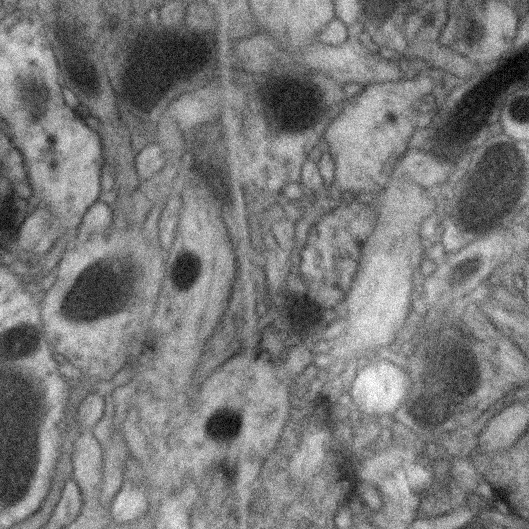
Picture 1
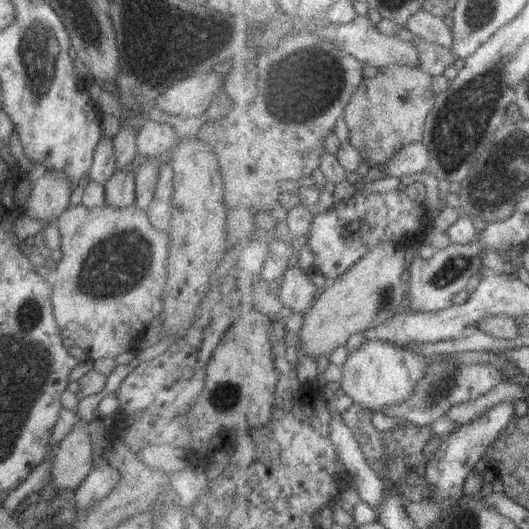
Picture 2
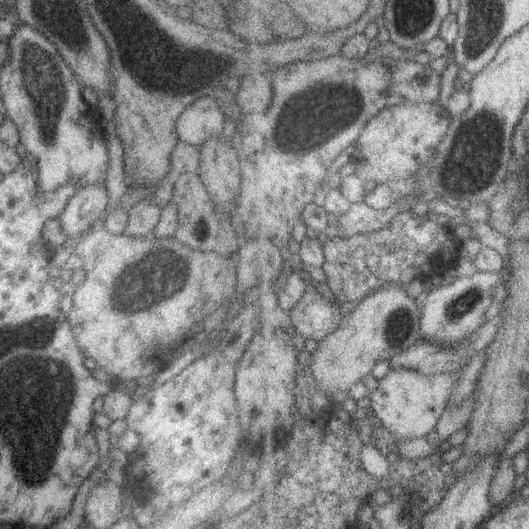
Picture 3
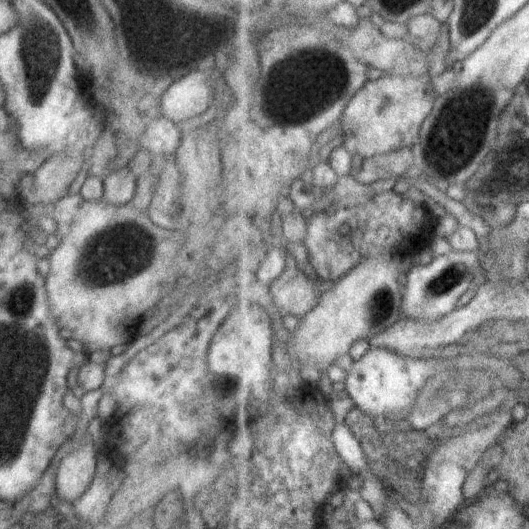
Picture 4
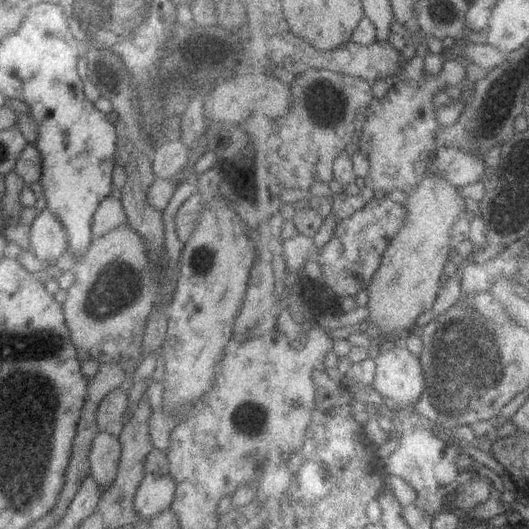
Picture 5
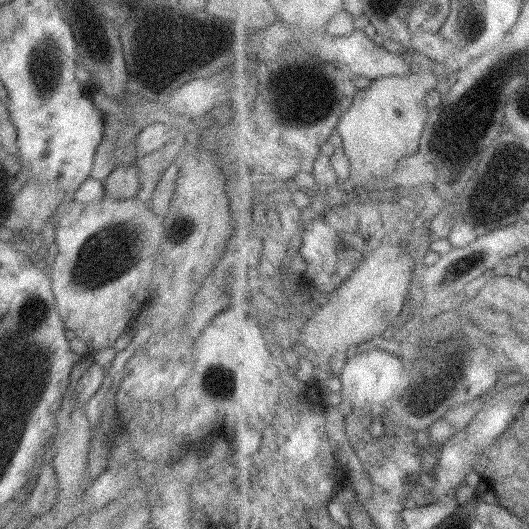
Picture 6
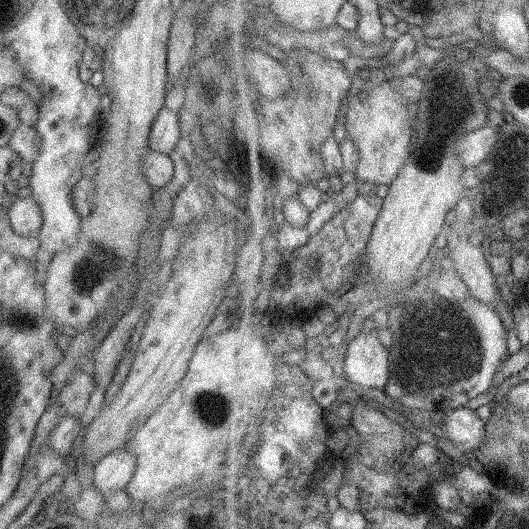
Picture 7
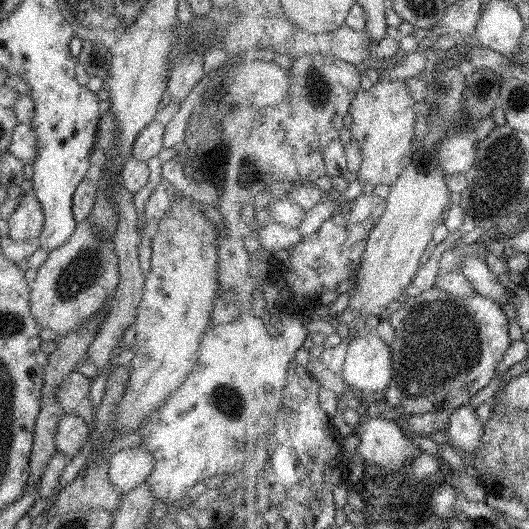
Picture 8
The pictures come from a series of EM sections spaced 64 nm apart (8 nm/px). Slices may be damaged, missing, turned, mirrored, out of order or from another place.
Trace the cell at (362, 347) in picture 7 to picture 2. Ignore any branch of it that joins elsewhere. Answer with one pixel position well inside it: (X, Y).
(380, 374)

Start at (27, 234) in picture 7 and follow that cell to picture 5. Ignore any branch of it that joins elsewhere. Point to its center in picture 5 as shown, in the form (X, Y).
(48, 237)

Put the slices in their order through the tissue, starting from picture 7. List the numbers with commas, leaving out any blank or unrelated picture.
7, 8, 5, 1, 6, 2, 4, 3

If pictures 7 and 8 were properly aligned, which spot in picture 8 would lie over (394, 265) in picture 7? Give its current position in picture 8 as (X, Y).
(394, 261)

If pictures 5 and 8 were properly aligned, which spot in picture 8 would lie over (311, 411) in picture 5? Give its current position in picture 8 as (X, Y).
(285, 396)

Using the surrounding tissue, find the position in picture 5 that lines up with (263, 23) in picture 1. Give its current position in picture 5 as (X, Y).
(296, 21)

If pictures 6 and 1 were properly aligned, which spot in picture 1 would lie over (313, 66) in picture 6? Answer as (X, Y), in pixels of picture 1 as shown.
(303, 74)

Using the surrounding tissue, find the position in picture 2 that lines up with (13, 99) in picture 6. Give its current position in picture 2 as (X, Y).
(9, 93)

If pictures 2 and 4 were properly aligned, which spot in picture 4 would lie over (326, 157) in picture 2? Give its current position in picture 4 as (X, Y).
(319, 158)

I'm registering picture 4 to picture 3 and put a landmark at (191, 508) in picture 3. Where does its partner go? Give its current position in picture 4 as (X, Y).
(165, 475)

